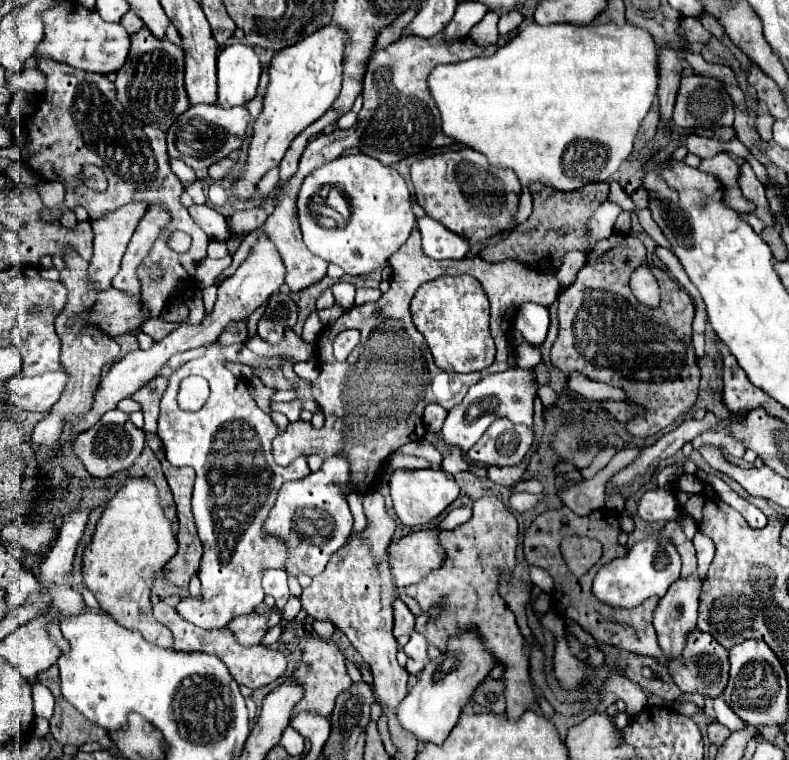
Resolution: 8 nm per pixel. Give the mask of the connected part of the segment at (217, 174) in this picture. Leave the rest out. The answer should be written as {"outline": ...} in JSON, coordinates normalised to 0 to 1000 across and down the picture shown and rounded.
{"outline":[[[283,208],[280,213],[272,213],[262,226],[265,226],[265,232],[270,234],[270,237],[283,237],[288,229],[290,229],[290,221],[295,218],[295,213],[290,211],[290,208]]]}

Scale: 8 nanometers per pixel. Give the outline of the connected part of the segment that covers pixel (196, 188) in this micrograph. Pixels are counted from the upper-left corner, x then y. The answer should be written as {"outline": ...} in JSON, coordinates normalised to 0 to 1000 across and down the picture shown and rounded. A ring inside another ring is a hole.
{"outline":[[[250,236],[245,242],[234,245],[234,251],[241,257],[246,268],[257,270],[262,266],[259,239]]]}

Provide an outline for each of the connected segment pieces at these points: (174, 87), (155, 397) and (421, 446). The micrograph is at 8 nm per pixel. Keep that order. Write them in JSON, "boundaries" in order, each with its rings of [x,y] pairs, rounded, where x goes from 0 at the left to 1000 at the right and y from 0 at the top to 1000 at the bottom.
{"boundaries":[[[[179,37],[176,42],[171,42],[166,47],[166,68],[163,76],[158,82],[158,87],[153,87],[153,92],[148,92],[148,132],[158,139],[158,145],[163,145],[163,150],[169,150],[169,155],[191,163],[196,168],[204,171],[214,171],[214,166],[240,142],[240,132],[237,132],[237,121],[232,116],[232,63],[219,58],[219,55],[204,55],[202,50],[194,50],[189,37]]],[[[199,497],[199,500],[189,503],[179,516],[174,516],[169,521],[169,526],[174,526],[179,532],[181,545],[184,545],[184,561],[181,561],[184,571],[196,571],[199,568],[202,524],[204,524],[204,518],[207,518],[209,511],[212,511],[212,500],[209,497]]],[[[541,579],[513,584],[506,595],[508,595],[508,597],[516,597],[516,600],[534,600],[534,603],[539,603],[549,616],[556,616],[556,613],[559,613],[559,605],[561,605],[559,597],[551,592],[551,587],[544,584]]]]}

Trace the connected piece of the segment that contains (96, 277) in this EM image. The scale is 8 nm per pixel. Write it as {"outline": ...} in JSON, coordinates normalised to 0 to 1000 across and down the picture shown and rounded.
{"outline":[[[161,268],[141,282],[133,282],[128,289],[118,289],[118,339],[113,342],[113,371],[118,382],[136,382],[141,379],[141,366],[148,361],[153,339],[161,329],[161,321],[176,295],[176,289],[184,284],[184,271],[181,268]]]}

